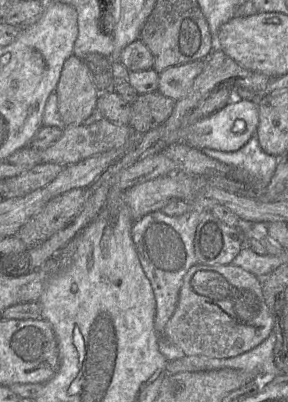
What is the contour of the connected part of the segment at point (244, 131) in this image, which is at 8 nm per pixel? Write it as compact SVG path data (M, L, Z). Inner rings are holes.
M234 96L232 101L213 114L201 118L187 127L185 143L199 150L211 148L221 151L237 151L256 134L259 124L257 101Z

